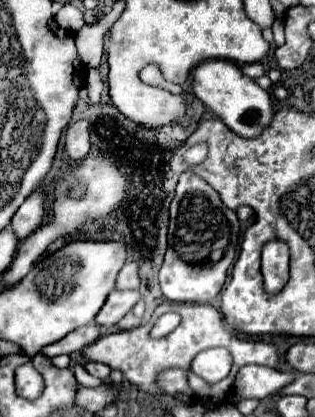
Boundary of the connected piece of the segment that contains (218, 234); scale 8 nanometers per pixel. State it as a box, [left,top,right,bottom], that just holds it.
[160,172,240,302]

